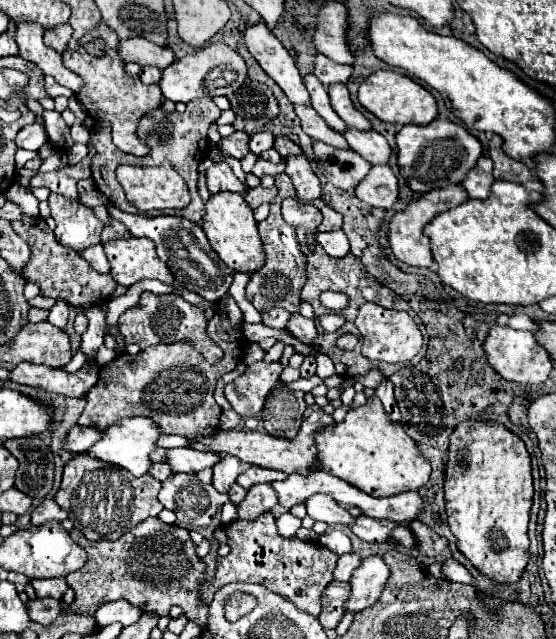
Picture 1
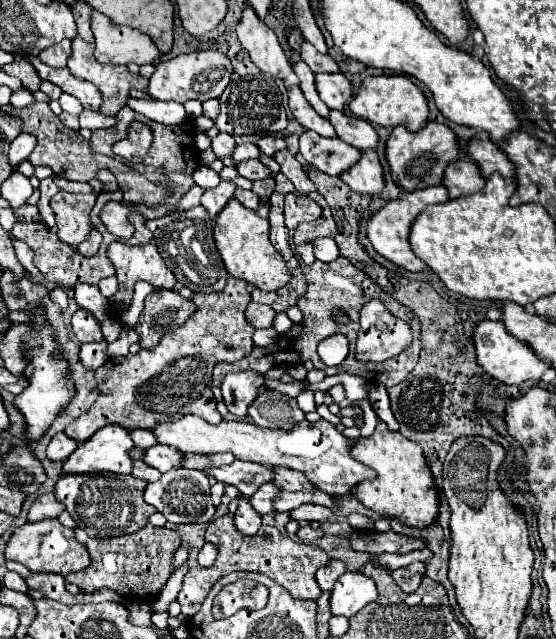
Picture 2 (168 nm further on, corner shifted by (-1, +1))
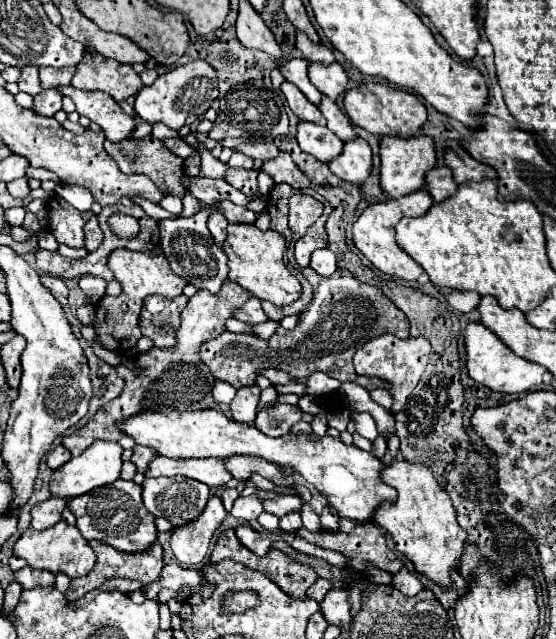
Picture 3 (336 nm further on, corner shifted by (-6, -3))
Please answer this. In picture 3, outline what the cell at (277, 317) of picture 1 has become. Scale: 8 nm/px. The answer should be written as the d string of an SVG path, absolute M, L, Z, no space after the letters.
M252 296L252 300L248 300L242 308L238 308L238 312L234 312L234 318L242 320L242 322L246 322L246 324L250 324L250 326L262 324L262 322L268 320L266 314L264 314L264 310L262 310L262 306L260 306L260 300L254 298L254 296Z

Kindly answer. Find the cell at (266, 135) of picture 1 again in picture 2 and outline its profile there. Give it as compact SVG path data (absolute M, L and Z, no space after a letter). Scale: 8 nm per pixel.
M239 144L233 150L231 158L233 158L235 164L239 164L239 162L245 162L245 160L251 160L251 158L259 158L259 154L261 152L259 152L259 148L255 144Z

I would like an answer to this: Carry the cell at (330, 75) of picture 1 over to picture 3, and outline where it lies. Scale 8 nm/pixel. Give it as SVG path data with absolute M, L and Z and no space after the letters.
M296 32L296 48L302 52L302 56L306 58L306 60L310 60L310 62L318 62L318 64L334 64L336 60L334 60L334 54L326 48L326 46L322 46L322 44L312 44L310 40L308 40L308 36L304 34L304 32Z

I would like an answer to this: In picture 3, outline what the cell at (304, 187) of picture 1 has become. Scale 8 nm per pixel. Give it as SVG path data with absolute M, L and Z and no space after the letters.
M280 152L274 160L266 160L262 164L262 170L266 174L270 174L276 184L286 182L286 184L290 184L292 188L298 188L298 190L310 188L310 180L298 170L298 166L292 162L288 152Z

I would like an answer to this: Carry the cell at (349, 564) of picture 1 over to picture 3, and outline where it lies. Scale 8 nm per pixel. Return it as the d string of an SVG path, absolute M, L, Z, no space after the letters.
M318 578L310 588L308 588L308 592L306 592L306 596L308 598L314 598L314 600L322 600L324 596L326 596L326 592L332 588L332 582L330 580L326 580L326 578Z

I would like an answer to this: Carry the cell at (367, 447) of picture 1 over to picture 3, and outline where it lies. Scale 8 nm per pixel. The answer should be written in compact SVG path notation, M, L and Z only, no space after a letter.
M394 462L390 466L384 466L380 476L382 482L398 490L398 498L394 502L382 502L374 512L374 520L392 534L396 550L412 560L420 574L448 588L452 572L458 570L458 560L462 556L462 546L466 540L466 532L456 522L456 512L452 508L450 496L436 482L430 468L424 468L422 464Z

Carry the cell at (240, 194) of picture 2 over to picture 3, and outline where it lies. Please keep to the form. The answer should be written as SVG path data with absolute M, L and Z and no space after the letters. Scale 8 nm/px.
M222 200L222 210L226 212L226 218L228 218L228 222L254 222L256 220L256 212L252 212L252 210L248 210L246 206L238 206L238 204L234 204L234 202L230 202L230 200Z

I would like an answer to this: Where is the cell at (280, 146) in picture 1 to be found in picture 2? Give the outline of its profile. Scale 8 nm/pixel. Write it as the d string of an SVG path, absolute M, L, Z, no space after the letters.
M265 136L265 138L261 138L261 140L257 142L257 146L259 146L259 150L261 150L263 154L273 156L273 154L279 152L281 148L285 148L285 140L283 140L283 138L277 138L277 136Z

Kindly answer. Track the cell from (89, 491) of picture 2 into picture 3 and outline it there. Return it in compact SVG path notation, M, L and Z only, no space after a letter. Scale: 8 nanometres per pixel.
M120 478L114 484L86 492L86 496L74 496L68 500L68 508L76 516L76 528L86 540L102 540L122 552L140 552L148 548L158 534L154 516L146 512L142 502L142 486L132 480L126 482Z

